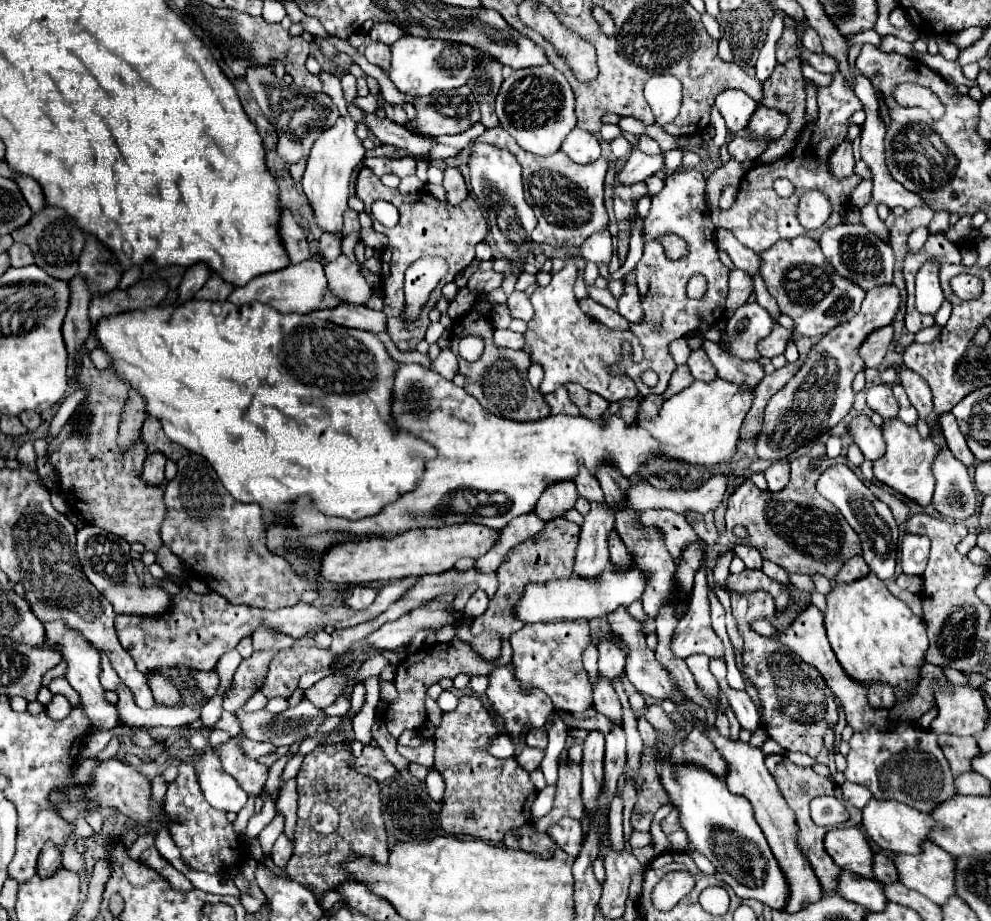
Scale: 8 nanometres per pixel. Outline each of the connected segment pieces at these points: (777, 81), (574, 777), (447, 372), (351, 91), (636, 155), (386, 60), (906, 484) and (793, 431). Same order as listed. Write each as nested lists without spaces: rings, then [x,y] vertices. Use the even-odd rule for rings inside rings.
[[[794,58],[786,64],[778,64],[772,76],[762,84],[764,96],[760,106],[768,106],[780,110],[788,116],[788,128],[800,128],[806,124],[806,92],[804,92],[804,76],[802,62]]]
[[[570,760],[560,764],[560,772],[558,772],[558,790],[556,790],[556,796],[554,796],[554,808],[550,814],[542,816],[540,820],[534,822],[534,830],[538,832],[548,832],[550,826],[554,826],[560,818],[564,816],[572,816],[572,818],[578,818],[582,820],[582,814],[584,814],[584,804],[582,804],[582,798],[580,798],[580,766],[578,764],[572,764]]]
[[[442,350],[440,356],[434,360],[432,368],[434,368],[438,374],[442,374],[444,378],[452,380],[452,378],[458,374],[458,360],[456,360],[456,356],[454,356],[450,350]]]
[[[350,72],[342,76],[342,90],[344,90],[346,102],[352,102],[352,98],[356,96],[356,78]]]
[[[624,132],[622,134],[630,143],[632,143],[632,154],[628,158],[628,162],[624,164],[622,172],[616,174],[614,178],[614,186],[616,182],[622,182],[622,184],[634,184],[634,182],[644,182],[648,176],[656,174],[658,170],[662,170],[662,154],[660,156],[648,156],[648,154],[642,154],[642,150],[638,148],[638,136]]]
[[[370,42],[366,46],[366,52],[364,52],[366,60],[370,64],[376,64],[384,70],[384,74],[388,76],[388,64],[390,64],[390,46],[386,44],[376,44],[376,42]]]
[[[898,418],[886,420],[882,424],[882,432],[884,432],[884,440],[886,440],[886,452],[882,458],[874,460],[874,476],[884,482],[886,486],[894,488],[896,492],[916,500],[920,506],[928,506],[932,502],[932,494],[934,494],[934,476],[932,476],[932,464],[934,464],[934,456],[938,454],[934,442],[922,440],[920,434],[916,432],[916,428],[908,428],[904,426]]]
[[[882,286],[882,290],[870,290],[866,292],[862,310],[852,320],[832,328],[820,342],[810,348],[800,370],[782,390],[778,390],[770,398],[766,406],[764,426],[756,438],[756,454],[760,458],[770,462],[784,460],[798,448],[810,444],[814,438],[828,434],[848,414],[854,404],[852,380],[858,372],[866,370],[860,348],[874,330],[894,322],[898,308],[900,294],[896,286]]]

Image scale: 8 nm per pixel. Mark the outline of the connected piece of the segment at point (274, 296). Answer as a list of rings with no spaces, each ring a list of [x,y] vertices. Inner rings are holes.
[[[316,260],[290,264],[290,266],[286,266],[278,272],[268,272],[268,274],[256,276],[246,286],[236,288],[228,296],[228,300],[232,304],[248,304],[248,302],[258,300],[258,302],[270,304],[278,312],[298,312],[298,314],[308,314],[312,310],[320,310],[320,308],[326,308],[326,306],[336,306],[336,304],[342,302],[342,300],[338,300],[330,294],[328,284],[326,284],[326,276],[324,276],[324,268]]]

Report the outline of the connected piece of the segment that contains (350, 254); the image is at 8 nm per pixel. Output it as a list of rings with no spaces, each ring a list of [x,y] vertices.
[[[351,232],[342,240],[342,254],[349,258],[352,262],[356,262],[353,249],[359,240],[360,232]]]

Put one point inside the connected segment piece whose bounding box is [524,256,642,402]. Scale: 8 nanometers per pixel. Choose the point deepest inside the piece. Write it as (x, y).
(570, 347)

